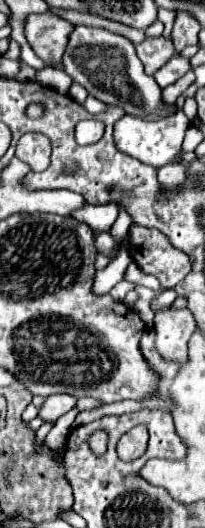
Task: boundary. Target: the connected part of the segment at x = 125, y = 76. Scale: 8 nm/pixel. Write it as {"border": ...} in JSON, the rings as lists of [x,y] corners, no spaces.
{"border":[[[76,26],[74,34],[70,36],[66,54],[64,54],[64,70],[66,74],[86,88],[86,92],[94,98],[98,98],[104,104],[110,106],[120,106],[126,110],[130,116],[138,118],[166,118],[174,114],[176,108],[162,106],[160,98],[160,86],[156,84],[154,78],[144,74],[144,66],[140,58],[136,56],[134,44],[114,32],[108,32],[104,28],[86,28],[86,26]]]}

